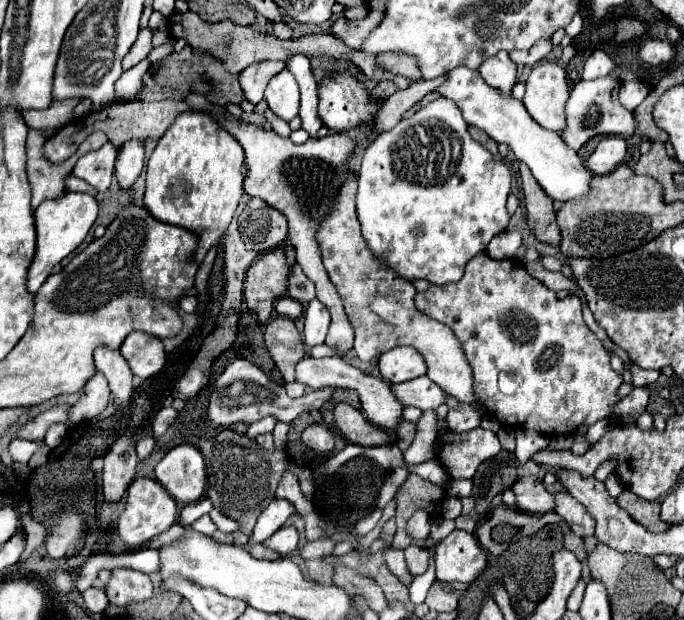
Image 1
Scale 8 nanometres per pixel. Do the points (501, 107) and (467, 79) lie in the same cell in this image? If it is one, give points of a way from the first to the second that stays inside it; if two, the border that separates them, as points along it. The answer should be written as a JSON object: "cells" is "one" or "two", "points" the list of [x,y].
{"cells":"one","points":[[478,93],[464,89]]}

